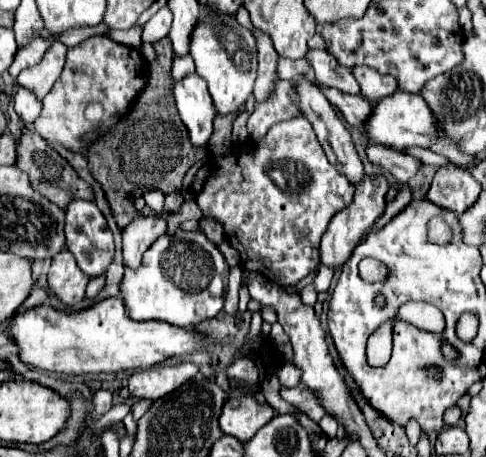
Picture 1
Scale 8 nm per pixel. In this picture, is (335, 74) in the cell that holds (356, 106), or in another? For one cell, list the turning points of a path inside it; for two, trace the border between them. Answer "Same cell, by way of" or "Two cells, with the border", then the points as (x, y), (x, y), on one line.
Two cells, with the border (313, 79), (319, 81), (322, 85), (324, 85), (324, 87), (339, 89), (340, 91), (343, 91), (344, 93), (350, 95), (361, 95)

